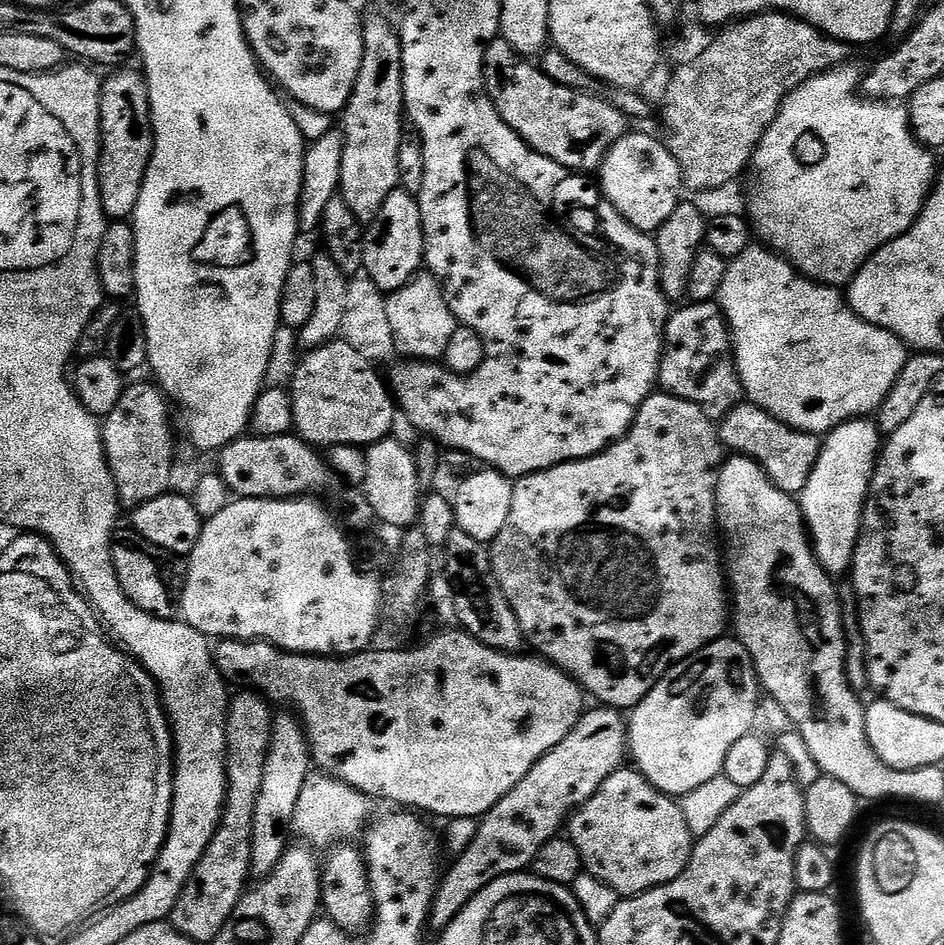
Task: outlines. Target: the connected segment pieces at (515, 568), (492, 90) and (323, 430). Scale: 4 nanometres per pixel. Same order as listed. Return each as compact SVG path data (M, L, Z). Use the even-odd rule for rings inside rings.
M660 390L646 398L646 402L638 410L636 421L632 423L632 428L629 430L627 436L623 436L621 440L617 440L616 443L598 453L597 456L588 456L584 460L572 460L568 464L559 464L550 470L542 470L541 472L535 472L529 476L519 477L519 479L513 483L514 502L510 506L510 518L506 518L506 526L502 526L502 534L498 534L498 538L492 541L490 545L493 572L497 576L497 581L501 584L506 601L508 601L513 608L514 616L517 618L518 623L521 624L525 641L527 641L529 645L533 644L533 646L537 648L533 649L535 649L543 659L558 665L558 667L560 667L562 671L567 672L572 679L577 680L585 693L587 693L591 699L592 696L596 699L593 701L617 710L631 710L642 702L642 698L646 698L646 694L650 694L650 690L654 690L656 683L658 683L675 664L682 663L688 656L693 656L695 652L702 650L707 644L713 644L713 642L721 639L721 637L725 635L724 623L726 623L727 620L729 623L730 620L730 596L726 591L726 564L722 559L722 540L718 535L718 521L716 518L716 487L718 486L718 478L720 477L720 465L724 463L725 459L726 449L724 445L720 443L720 433L714 421L712 421L694 402L683 400L677 396L669 396L667 392Z
M497 38L484 49L484 79L488 85L488 95L500 112L500 117L512 127L535 152L541 152L548 160L558 162L562 167L576 172L595 173L603 164L608 152L630 131L630 120L611 99L603 100L595 96L595 91L571 88L558 83L544 73L543 67L536 68L531 59L516 52L502 38Z
M340 338L333 340L330 344L323 344L320 348L311 349L305 355L308 357L301 362L296 377L293 378L292 384L290 383L292 405L296 415L295 431L301 440L328 450L337 444L357 446L376 444L391 433L388 431L391 430L396 416L398 420L398 408L394 403L393 393L385 381L384 384L380 381L379 374L372 369L371 362L364 355L361 349L345 343Z

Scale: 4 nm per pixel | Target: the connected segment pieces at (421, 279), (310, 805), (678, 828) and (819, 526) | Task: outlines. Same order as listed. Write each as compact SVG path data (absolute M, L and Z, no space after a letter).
M420 274L406 286L391 293L387 302L394 348L404 355L401 357L411 358L413 361L443 361L446 346L450 346L450 338L454 338L454 330L458 327L445 285L431 274Z
M313 774L309 776L306 786L302 786L302 798L298 798L298 810L294 810L295 835L309 840L304 842L313 849L322 848L322 850L355 841L355 836L359 837L369 823L368 815L372 812L372 804L373 801L365 792L359 792L357 788L352 788L340 780L334 780L327 774Z
M622 766L617 772L610 774L610 778L602 782L594 798L590 798L576 809L566 824L567 835L572 844L578 846L578 854L584 863L584 872L606 882L606 886L613 888L620 898L641 896L642 893L666 882L674 882L674 878L678 878L678 874L686 870L692 857L694 843L694 837L686 826L686 818L679 803L650 784L639 770L629 768Z
M861 418L859 420L848 420L845 424L839 424L831 432L823 437L820 453L818 454L818 462L814 466L814 470L810 474L810 482L806 482L806 486L798 493L798 503L801 512L804 513L804 522L808 529L808 535L812 542L812 549L816 552L816 557L821 566L824 567L825 572L833 578L839 578L840 575L847 573L852 566L852 559L854 558L854 550L856 543L860 541L860 524L864 521L864 504L868 501L868 491L872 485L872 475L876 473L876 461L882 451L882 433L871 419Z

